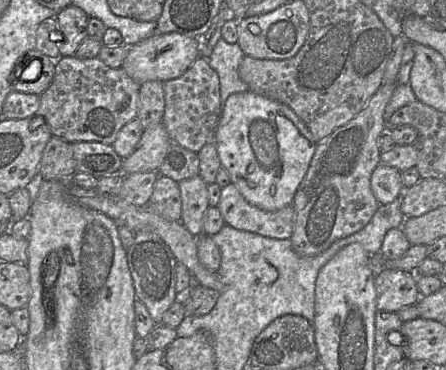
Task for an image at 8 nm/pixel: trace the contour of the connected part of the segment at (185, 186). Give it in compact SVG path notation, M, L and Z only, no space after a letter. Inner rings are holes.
M196 175L178 182L178 185L181 193L182 224L196 237L206 235L203 231L203 218L210 206L208 184L200 175Z

